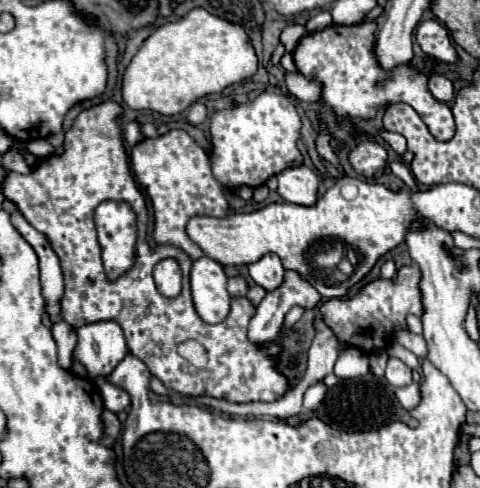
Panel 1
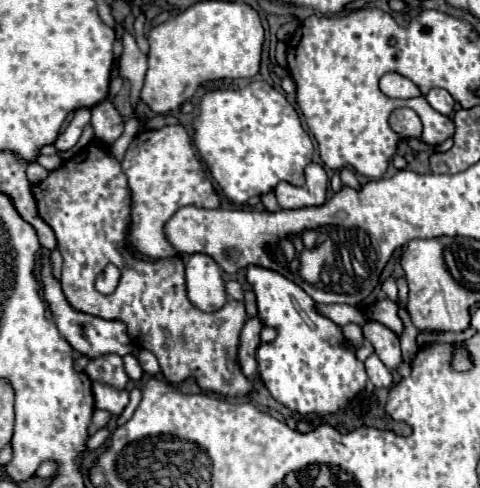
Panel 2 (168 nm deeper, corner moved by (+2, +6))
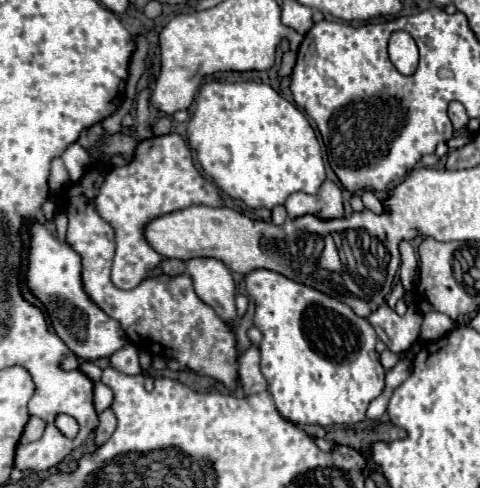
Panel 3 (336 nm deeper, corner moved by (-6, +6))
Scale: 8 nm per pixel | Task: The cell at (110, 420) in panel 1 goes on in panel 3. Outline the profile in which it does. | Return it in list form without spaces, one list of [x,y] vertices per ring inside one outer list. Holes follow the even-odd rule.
[[[106,409],[104,413],[100,413],[100,423],[96,427],[96,433],[94,433],[94,443],[96,445],[102,445],[108,441],[108,437],[114,433],[116,429],[116,417],[112,413],[112,409]]]

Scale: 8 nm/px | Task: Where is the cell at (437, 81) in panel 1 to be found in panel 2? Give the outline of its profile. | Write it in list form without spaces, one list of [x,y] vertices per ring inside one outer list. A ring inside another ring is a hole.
[[[432,89],[428,95],[426,95],[426,99],[428,99],[428,103],[436,109],[436,111],[440,111],[440,113],[444,113],[444,115],[452,115],[452,111],[456,109],[456,101],[452,99],[452,95],[446,91],[446,89]]]

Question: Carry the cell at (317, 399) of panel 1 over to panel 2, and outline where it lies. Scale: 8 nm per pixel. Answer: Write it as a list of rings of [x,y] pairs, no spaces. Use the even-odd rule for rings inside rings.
[[[250,265],[246,277],[256,293],[262,323],[278,331],[272,343],[262,343],[256,351],[258,373],[272,397],[290,411],[302,415],[326,415],[344,409],[344,405],[364,389],[368,377],[364,363],[360,363],[354,351],[344,345],[340,327],[318,315],[314,301],[284,275],[266,267]]]

